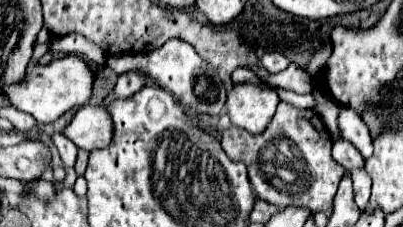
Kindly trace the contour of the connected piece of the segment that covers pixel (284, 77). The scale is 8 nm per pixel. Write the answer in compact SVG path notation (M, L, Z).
M291 63L285 71L281 71L281 73L277 73L277 75L267 75L263 69L259 69L259 67L249 67L249 69L253 69L259 77L263 77L267 83L271 83L273 87L281 87L281 89L289 89L289 91L295 91L295 93L301 93L301 95L305 95L305 93L311 93L311 75L303 69L303 67L299 67L299 65L295 65L295 63Z

